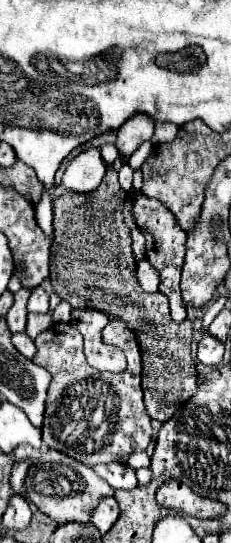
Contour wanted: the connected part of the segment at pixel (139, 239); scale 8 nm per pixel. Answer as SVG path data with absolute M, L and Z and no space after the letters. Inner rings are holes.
M132 229L132 249L134 249L134 255L136 255L136 261L144 259L146 257L146 239L144 235L136 229Z

